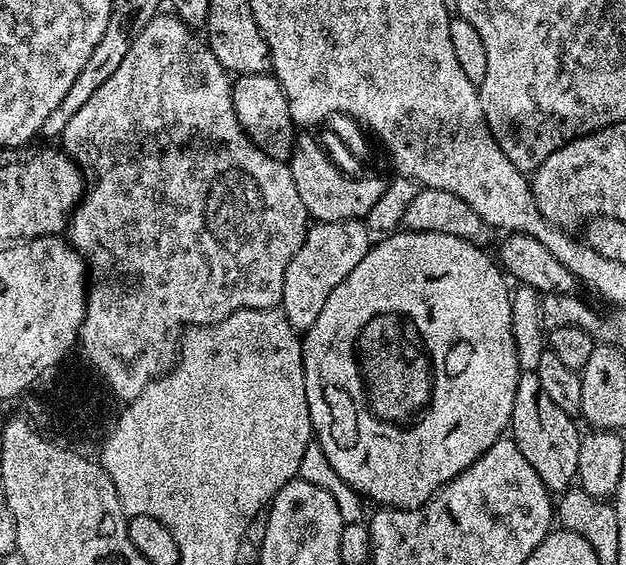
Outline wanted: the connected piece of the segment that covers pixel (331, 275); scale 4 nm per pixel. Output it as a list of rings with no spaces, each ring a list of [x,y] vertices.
[[[358,219],[354,224],[345,224],[342,220],[317,222],[306,231],[295,258],[291,258],[285,271],[279,305],[293,329],[304,330],[315,326],[315,318],[319,318],[323,302],[331,298],[331,290],[335,290],[335,286],[339,286],[339,282],[343,282],[343,278],[347,278],[347,274],[351,274],[351,270],[355,270],[359,262],[363,262],[363,258],[369,253],[363,243],[364,231]]]

